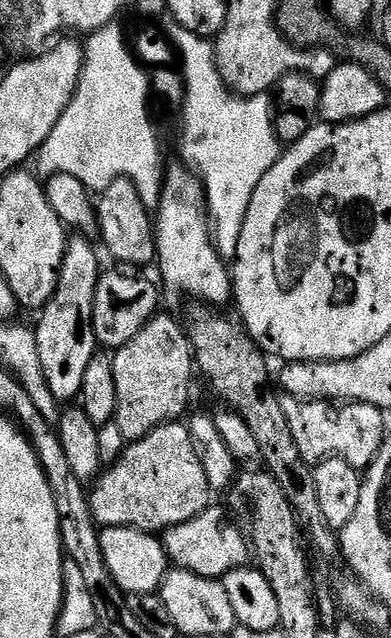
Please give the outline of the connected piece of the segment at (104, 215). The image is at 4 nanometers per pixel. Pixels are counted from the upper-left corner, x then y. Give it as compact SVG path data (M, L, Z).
M129 178L114 180L106 189L99 191L95 199L96 217L98 219L98 238L117 258L117 263L128 268L144 268L156 262L156 232L154 218L150 208L142 204L138 188Z

